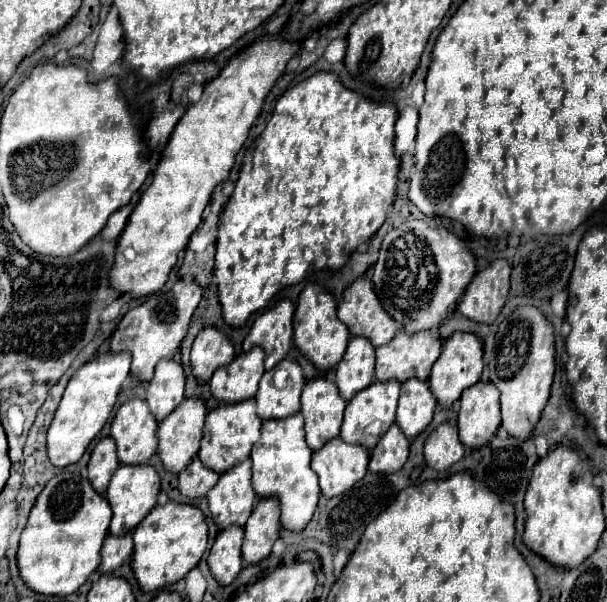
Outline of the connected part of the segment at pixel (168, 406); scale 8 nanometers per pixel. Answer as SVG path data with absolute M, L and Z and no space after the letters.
M163 360L155 368L153 380L147 384L147 404L157 422L167 418L183 402L185 374L177 360Z

